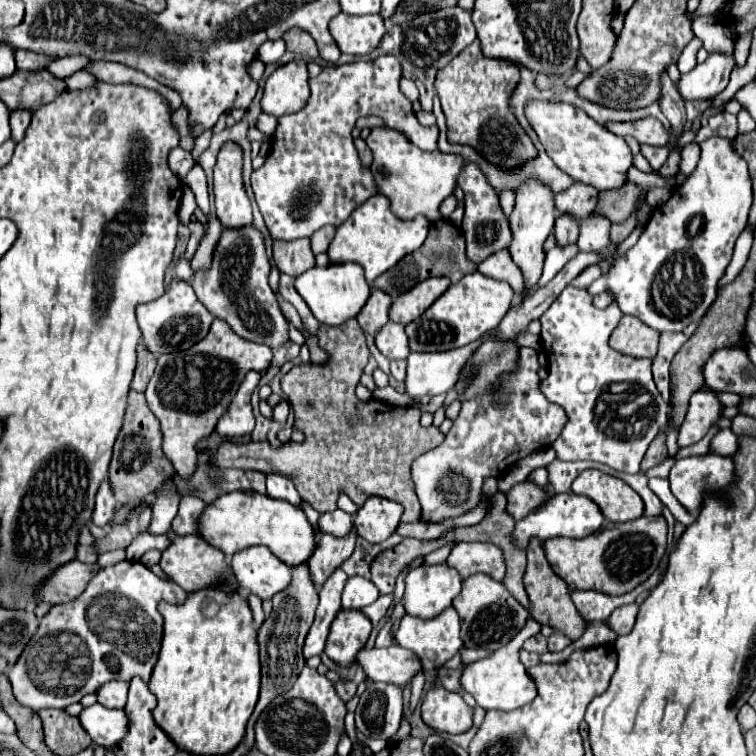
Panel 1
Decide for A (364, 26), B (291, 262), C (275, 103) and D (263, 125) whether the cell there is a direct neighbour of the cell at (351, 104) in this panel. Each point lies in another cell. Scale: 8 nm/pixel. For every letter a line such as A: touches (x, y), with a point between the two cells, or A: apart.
A: touches (361, 57)
B: touches (292, 239)
C: touches (304, 105)
D: touches (275, 128)

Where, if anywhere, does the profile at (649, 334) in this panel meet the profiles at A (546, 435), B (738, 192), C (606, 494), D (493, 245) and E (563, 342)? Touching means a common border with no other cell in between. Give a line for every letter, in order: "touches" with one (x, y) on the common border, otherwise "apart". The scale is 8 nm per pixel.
A: apart
B: touches (643, 322)
C: apart
D: apart
E: touches (620, 351)

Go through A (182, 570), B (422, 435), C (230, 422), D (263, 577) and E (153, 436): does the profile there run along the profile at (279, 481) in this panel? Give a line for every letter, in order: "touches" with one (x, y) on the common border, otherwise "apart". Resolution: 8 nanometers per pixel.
A: apart
B: touches (289, 479)
C: apart
D: apart
E: apart

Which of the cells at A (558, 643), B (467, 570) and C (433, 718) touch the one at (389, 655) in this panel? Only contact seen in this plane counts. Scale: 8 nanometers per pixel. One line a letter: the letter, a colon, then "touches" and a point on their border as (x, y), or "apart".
A: apart
B: apart
C: apart

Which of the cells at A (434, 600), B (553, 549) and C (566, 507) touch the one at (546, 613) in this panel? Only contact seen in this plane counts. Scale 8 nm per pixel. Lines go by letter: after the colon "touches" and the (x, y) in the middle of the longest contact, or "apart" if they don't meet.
A: apart
B: touches (552, 568)
C: touches (531, 540)

